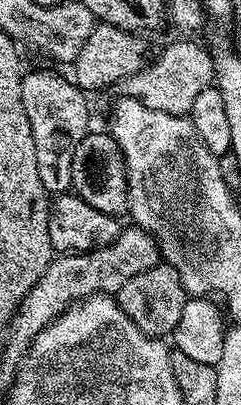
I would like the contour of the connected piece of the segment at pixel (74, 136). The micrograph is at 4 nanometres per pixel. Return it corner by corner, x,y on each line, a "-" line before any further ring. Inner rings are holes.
26,70
21,77
23,109
31,121
31,137
35,137
35,161
39,165
39,181
50,196
66,194
72,188
71,165
75,149
79,149
86,135
90,134
89,103
72,78
56,75
53,71

